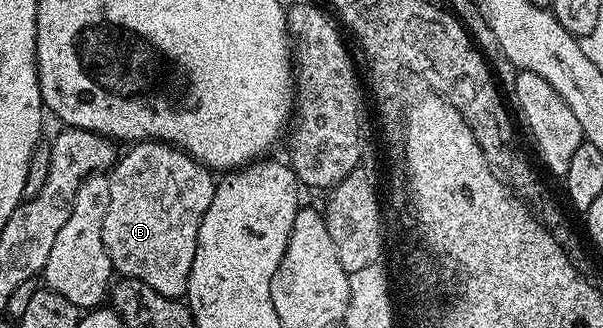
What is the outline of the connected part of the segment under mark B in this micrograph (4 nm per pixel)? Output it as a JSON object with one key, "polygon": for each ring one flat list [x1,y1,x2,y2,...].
{"polygon":[[146,141,130,146,128,150,129,152,126,155,124,152,108,172,109,184,111,185,111,205,107,205,107,213,103,217,103,245,107,249,110,261,113,262,113,270,118,276,143,281,143,285,151,285,151,289,155,289,155,293,163,293,163,297,168,299,181,299,185,295,185,290,189,284,191,265,195,261,199,225,211,205,211,197,215,197,217,183,215,182,214,172,198,163,196,159,191,158,186,151,180,151,171,143]]}

